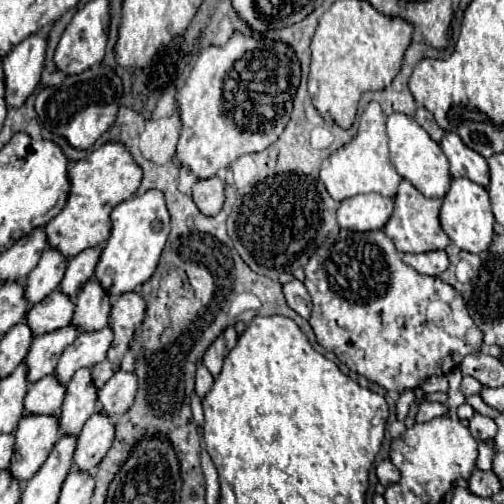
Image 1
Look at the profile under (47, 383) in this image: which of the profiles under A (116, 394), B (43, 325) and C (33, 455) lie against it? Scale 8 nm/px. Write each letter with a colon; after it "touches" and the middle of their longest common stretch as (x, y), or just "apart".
A: apart
B: apart
C: touches (41, 413)

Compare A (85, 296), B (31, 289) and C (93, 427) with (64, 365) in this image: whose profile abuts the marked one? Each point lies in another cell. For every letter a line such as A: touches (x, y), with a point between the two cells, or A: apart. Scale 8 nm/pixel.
A: touches (95, 329)
B: apart
C: apart

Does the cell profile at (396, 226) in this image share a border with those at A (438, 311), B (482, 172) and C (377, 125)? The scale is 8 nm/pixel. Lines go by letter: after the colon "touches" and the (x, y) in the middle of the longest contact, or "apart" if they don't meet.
A: touches (392, 242)
B: apart
C: touches (397, 189)

